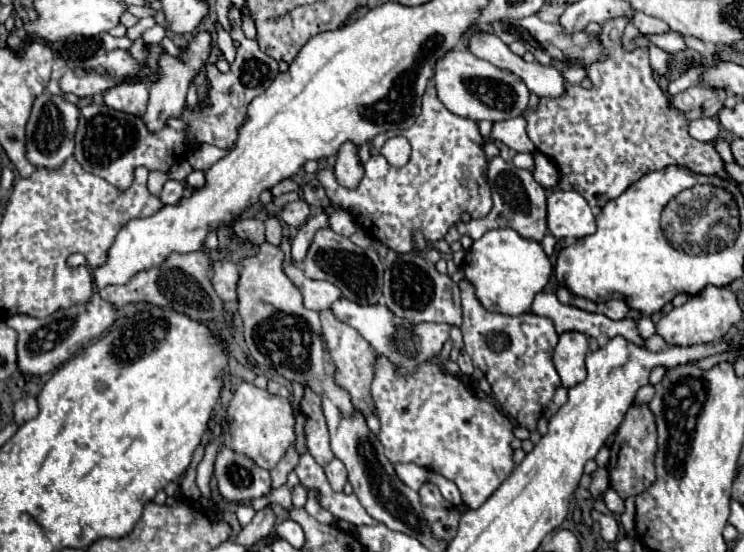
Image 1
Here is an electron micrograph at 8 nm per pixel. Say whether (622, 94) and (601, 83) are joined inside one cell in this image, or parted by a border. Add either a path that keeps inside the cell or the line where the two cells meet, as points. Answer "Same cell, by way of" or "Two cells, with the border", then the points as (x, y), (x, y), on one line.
Same cell, by way of (615, 93)

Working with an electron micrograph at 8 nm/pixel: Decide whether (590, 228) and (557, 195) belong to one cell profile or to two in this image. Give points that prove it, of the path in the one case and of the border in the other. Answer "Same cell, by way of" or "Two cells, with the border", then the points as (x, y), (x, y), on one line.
Same cell, by way of (576, 219), (558, 208), (551, 204)

